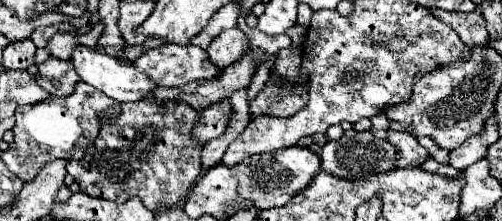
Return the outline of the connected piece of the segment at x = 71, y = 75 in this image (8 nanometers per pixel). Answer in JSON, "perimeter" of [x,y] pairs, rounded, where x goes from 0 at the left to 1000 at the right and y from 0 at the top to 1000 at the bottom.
{"perimeter":[[[98,258],[78,294],[78,330],[70,339],[70,367],[86,385],[86,403],[114,439],[133,439],[149,385],[161,367],[141,276],[122,276],[114,258]]]}

